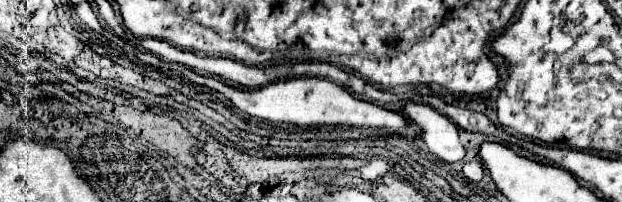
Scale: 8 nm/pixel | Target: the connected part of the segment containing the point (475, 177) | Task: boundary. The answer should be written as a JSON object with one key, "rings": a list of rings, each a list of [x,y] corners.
{"rings":[[[471,162],[471,164],[463,164],[463,174],[469,178],[469,180],[473,180],[473,182],[479,182],[481,178],[483,178],[483,166],[481,166],[481,162]]]}

